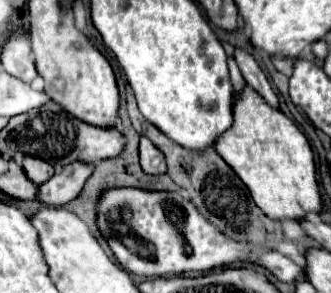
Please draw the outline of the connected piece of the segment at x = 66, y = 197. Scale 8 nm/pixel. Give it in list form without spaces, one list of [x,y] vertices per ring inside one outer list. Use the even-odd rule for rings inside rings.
[[[68,165],[60,169],[46,185],[38,187],[38,201],[50,207],[62,207],[78,197],[86,177],[92,173],[92,165]]]

